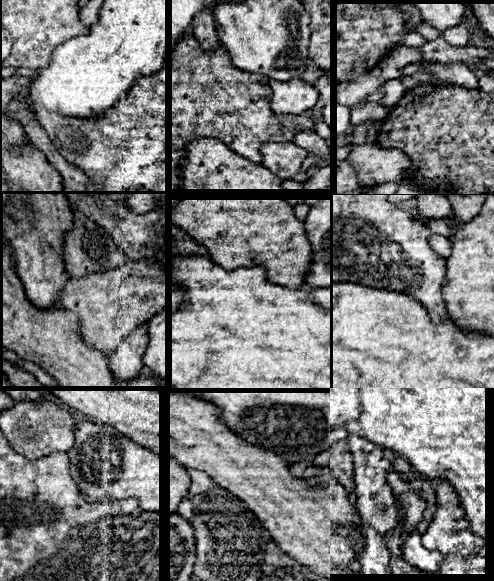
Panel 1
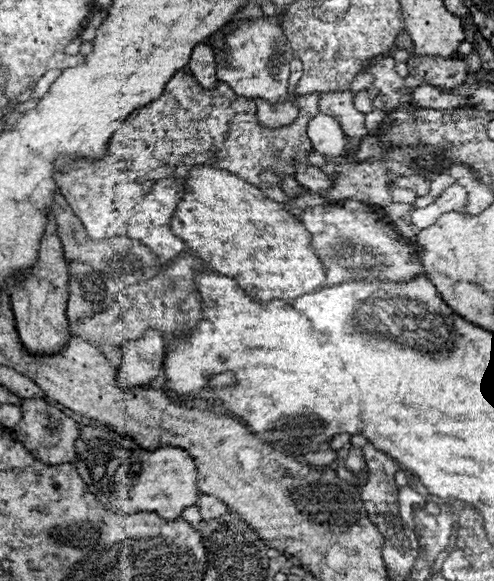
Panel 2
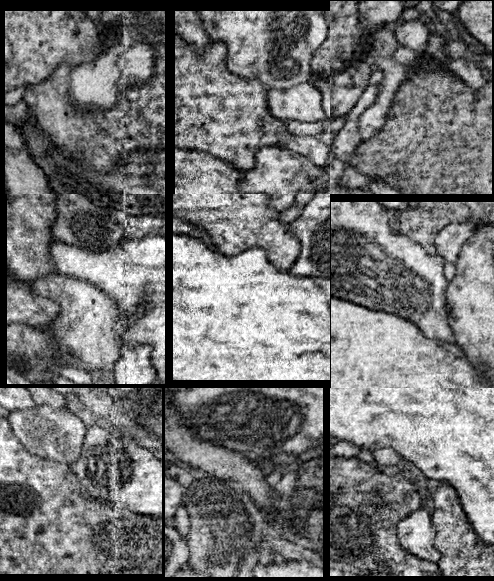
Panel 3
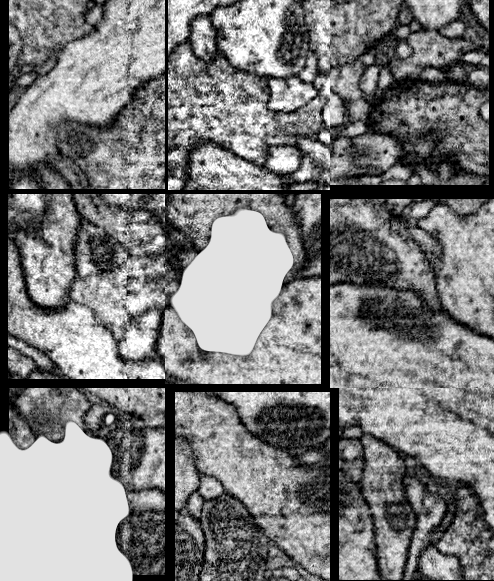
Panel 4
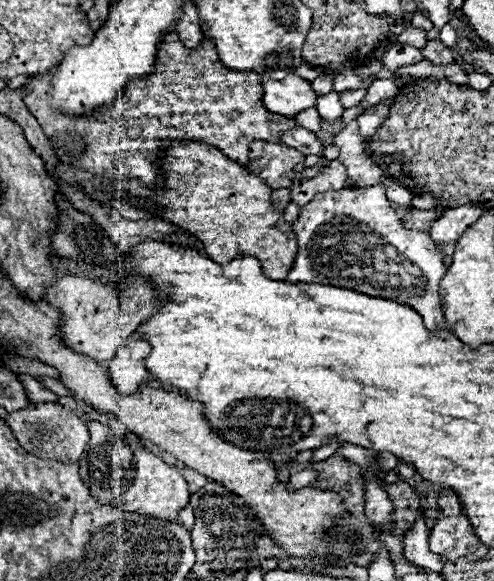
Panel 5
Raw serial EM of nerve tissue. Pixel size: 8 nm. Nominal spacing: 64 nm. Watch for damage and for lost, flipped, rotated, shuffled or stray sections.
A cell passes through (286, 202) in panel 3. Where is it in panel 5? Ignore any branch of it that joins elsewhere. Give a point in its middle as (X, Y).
(281, 198)

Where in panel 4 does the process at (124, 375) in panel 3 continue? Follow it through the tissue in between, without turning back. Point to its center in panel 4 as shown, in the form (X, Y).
(139, 345)

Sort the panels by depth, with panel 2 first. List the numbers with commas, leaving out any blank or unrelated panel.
2, 4, 1, 5, 3

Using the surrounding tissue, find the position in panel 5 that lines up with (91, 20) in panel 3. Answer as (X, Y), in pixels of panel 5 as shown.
(86, 9)

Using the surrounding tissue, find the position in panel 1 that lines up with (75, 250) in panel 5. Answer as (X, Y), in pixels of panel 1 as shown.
(80, 245)

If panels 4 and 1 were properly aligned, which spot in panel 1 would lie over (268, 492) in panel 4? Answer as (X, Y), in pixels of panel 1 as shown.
(267, 491)

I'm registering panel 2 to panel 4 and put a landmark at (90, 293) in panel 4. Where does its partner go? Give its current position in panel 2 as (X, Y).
(82, 326)

